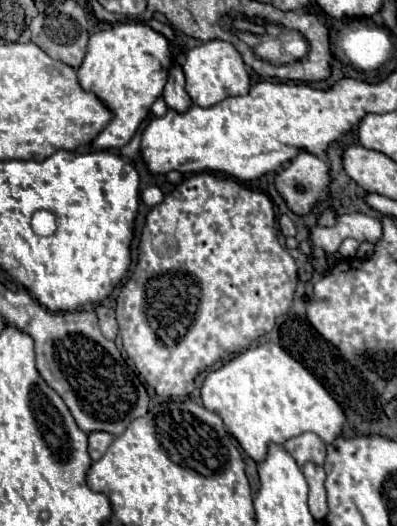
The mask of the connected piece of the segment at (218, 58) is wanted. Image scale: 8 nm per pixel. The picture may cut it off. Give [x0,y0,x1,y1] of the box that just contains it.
[183,40,251,106]

